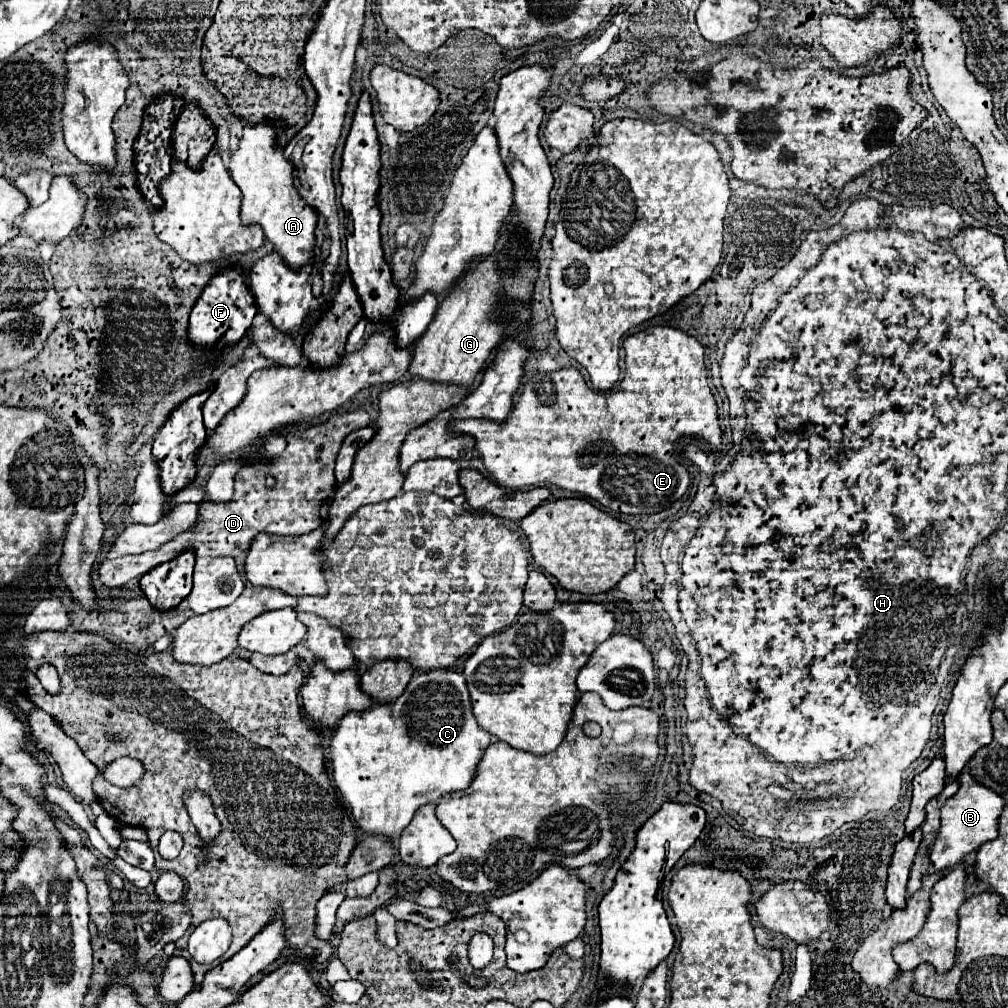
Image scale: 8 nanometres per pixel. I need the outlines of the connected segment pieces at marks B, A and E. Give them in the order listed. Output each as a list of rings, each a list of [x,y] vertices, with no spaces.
[[[967,770],[959,774],[959,780],[961,786],[957,794],[951,796],[951,800],[945,802],[941,808],[941,828],[929,856],[931,864],[937,870],[953,868],[965,854],[977,850],[983,842],[993,840],[997,836],[997,816],[1001,816],[1005,804],[1005,800],[999,794],[975,782]]]
[[[245,124],[243,136],[239,140],[237,152],[229,158],[229,174],[233,182],[239,186],[243,200],[241,200],[241,218],[245,224],[257,222],[263,230],[269,242],[273,242],[275,250],[283,256],[283,260],[291,268],[301,268],[313,258],[315,248],[315,226],[317,226],[317,212],[305,204],[305,200],[299,196],[297,188],[293,186],[293,164],[283,156],[283,150],[277,146],[277,128],[273,124]]]
[[[657,326],[629,336],[623,342],[623,348],[625,376],[615,392],[595,392],[587,388],[577,368],[561,368],[551,374],[529,378],[527,384],[523,384],[521,394],[515,396],[505,422],[487,418],[453,420],[449,430],[475,438],[485,468],[505,488],[533,490],[537,484],[549,482],[563,490],[593,498],[605,508],[621,514],[651,514],[669,508],[689,488],[689,472],[673,456],[673,443],[677,438],[694,435],[705,439],[713,448],[721,444],[717,404],[707,386],[703,346],[677,328]]]

